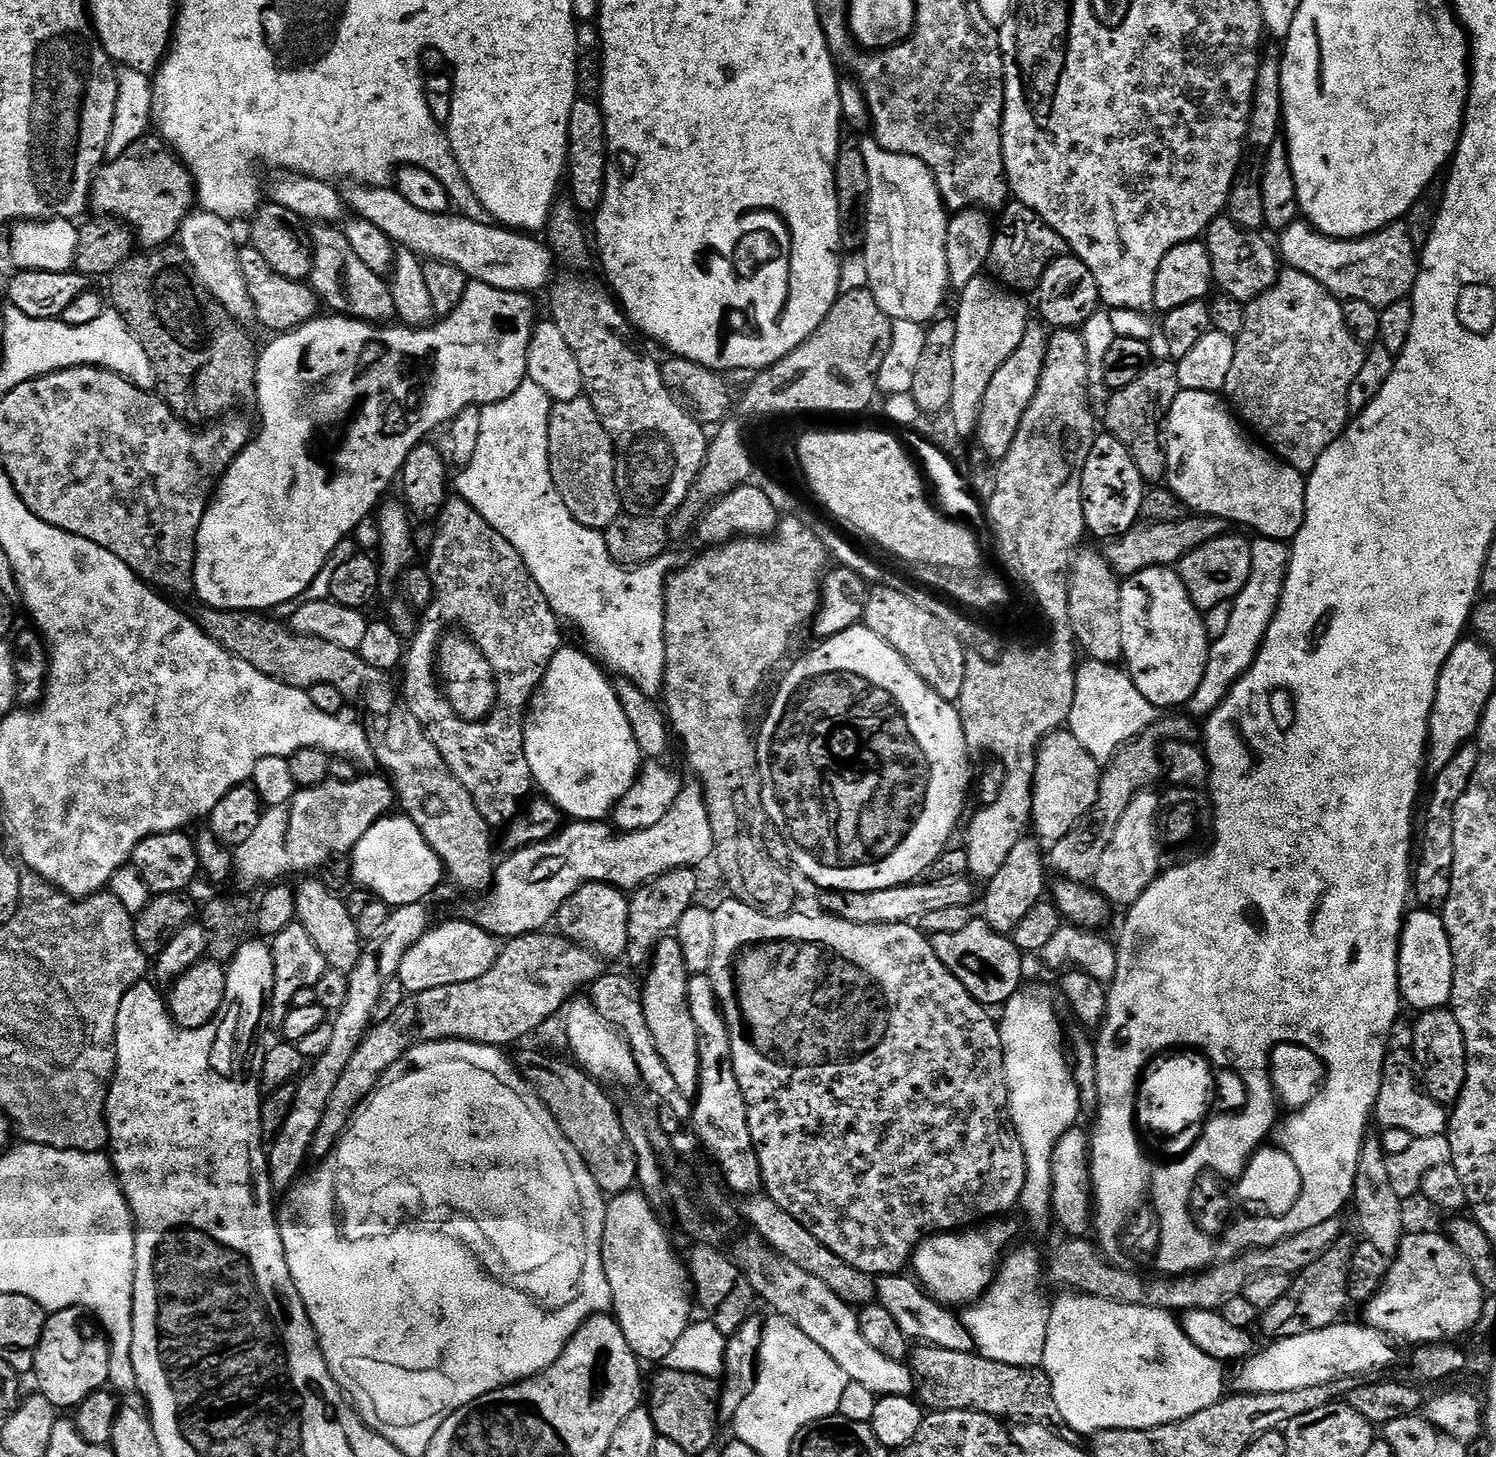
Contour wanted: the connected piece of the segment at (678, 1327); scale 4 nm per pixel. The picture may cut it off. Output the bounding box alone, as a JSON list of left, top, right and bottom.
[602,1190,694,1362]

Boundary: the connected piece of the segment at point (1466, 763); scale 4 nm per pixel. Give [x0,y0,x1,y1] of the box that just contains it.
[1410,742,1480,913]

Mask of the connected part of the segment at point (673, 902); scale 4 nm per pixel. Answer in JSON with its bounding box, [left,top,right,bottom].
[626,868,700,969]

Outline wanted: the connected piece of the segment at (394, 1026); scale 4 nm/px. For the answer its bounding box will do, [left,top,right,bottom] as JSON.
[311,931,606,1162]

